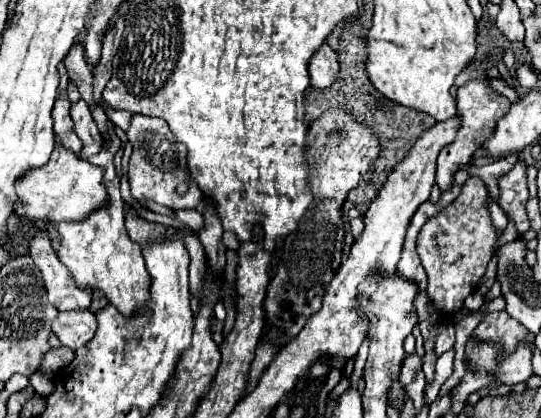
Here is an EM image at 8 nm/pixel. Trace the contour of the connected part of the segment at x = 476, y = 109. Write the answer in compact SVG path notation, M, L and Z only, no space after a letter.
M487 79L485 81L469 81L467 85L457 89L457 115L461 117L461 125L459 125L455 141L445 145L437 157L435 183L441 191L449 191L453 187L455 173L461 169L461 165L467 165L471 161L471 157L475 155L475 151L491 137L499 117L503 117L509 107L511 107L511 101L507 97L499 95L497 91L493 91L487 85Z

